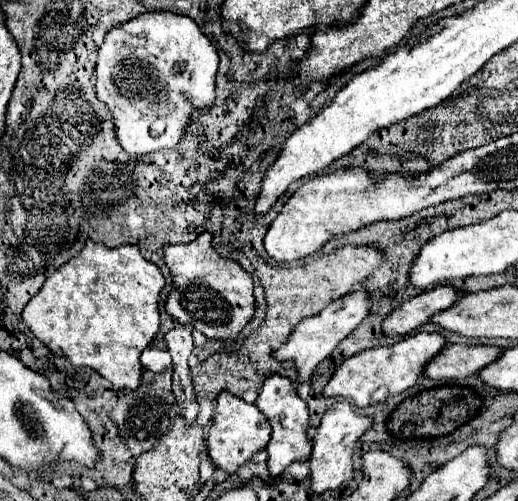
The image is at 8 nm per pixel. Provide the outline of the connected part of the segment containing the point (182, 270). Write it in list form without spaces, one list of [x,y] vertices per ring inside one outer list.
[[[202,232],[188,244],[168,244],[164,260],[174,278],[174,290],[166,300],[166,312],[180,324],[190,324],[208,340],[234,342],[240,330],[254,318],[254,284],[252,276],[232,258],[220,256],[210,246],[210,232]]]

